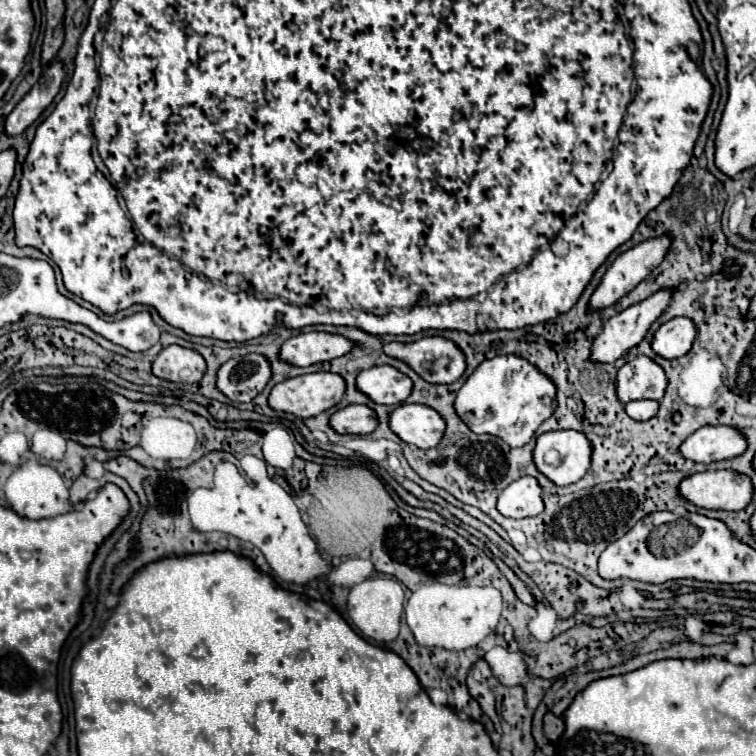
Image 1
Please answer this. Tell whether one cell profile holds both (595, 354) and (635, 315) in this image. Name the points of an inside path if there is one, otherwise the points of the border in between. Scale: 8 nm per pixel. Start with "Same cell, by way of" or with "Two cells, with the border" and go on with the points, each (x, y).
Same cell, by way of (618, 336)

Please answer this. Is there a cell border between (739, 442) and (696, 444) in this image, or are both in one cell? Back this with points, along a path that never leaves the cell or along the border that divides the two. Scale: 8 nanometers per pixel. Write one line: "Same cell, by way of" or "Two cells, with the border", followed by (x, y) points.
Same cell, by way of (718, 443)

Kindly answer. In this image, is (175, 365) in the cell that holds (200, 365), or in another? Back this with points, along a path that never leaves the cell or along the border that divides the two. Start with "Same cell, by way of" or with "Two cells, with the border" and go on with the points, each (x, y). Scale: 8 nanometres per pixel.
Same cell, by way of (184, 361)

